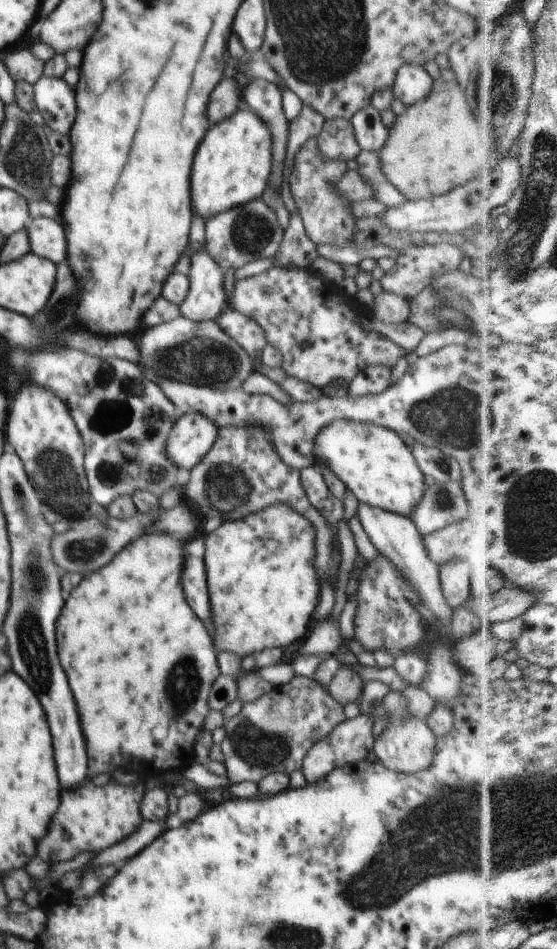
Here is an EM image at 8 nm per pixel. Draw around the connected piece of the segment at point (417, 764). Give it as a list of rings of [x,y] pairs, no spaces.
[[[412,716],[406,720],[393,718],[390,726],[384,729],[375,740],[372,749],[379,762],[382,762],[388,770],[404,774],[416,774],[420,770],[430,768],[438,750],[437,744],[435,734],[430,730],[427,720]]]

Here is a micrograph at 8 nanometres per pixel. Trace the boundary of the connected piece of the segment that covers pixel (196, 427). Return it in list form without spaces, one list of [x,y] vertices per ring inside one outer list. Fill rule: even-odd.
[[[202,412],[180,414],[168,436],[166,456],[179,470],[189,471],[208,454],[218,430],[218,424],[210,422]]]

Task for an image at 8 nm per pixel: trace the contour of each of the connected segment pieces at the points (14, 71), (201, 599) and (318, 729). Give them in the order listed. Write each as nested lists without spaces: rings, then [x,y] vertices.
[[[30,49],[11,50],[5,58],[4,64],[15,81],[28,82],[28,84],[36,84],[43,75],[42,60],[39,60],[32,54]]]
[[[186,553],[185,556],[186,568],[184,568],[184,574],[182,574],[182,584],[184,584],[186,600],[192,606],[194,614],[200,616],[208,634],[214,639],[214,622],[212,622],[212,612],[210,612],[205,562],[194,554]]]
[[[295,675],[254,702],[244,703],[239,714],[225,721],[226,736],[221,748],[227,777],[231,783],[257,783],[271,772],[290,775],[301,769],[308,750],[344,719],[344,707],[330,696],[327,688],[314,679]]]

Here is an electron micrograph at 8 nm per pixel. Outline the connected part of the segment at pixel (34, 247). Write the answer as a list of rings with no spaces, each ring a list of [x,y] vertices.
[[[38,217],[30,219],[27,225],[30,251],[40,258],[52,260],[54,264],[66,260],[66,236],[62,222],[52,218]]]

